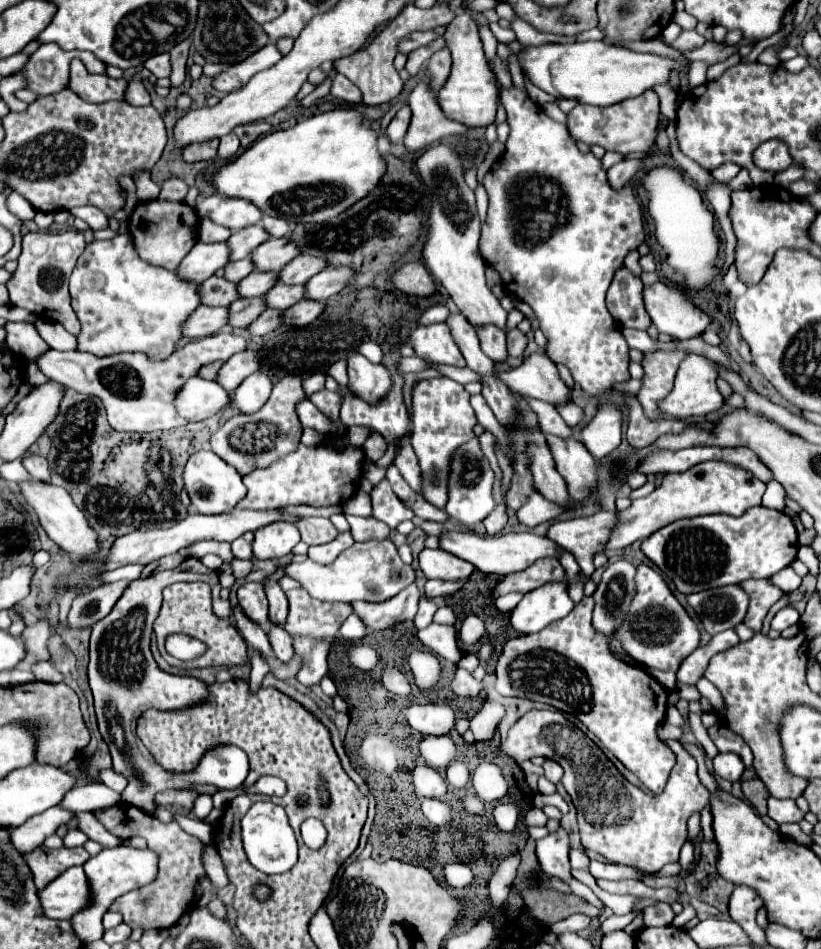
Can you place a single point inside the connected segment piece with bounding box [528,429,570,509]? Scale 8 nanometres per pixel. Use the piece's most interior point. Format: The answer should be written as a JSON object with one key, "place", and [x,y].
{"place":[547,480]}

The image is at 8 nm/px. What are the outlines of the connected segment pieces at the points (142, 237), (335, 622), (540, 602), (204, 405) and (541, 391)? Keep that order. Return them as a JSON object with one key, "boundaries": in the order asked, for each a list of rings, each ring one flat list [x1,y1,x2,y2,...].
{"boundaries":[[[154,199,136,205,128,219,128,233,132,237,136,253,144,261,174,271,178,269,180,261,190,253,190,249,198,243,198,217,178,215,178,203]],[[304,589,286,591,290,601,290,615,286,621,286,631,294,637,334,637,340,625,352,613,350,605,328,603,312,599]],[[542,585,534,593,526,593,518,607,510,613,510,625,518,633,538,633,546,625,566,617,574,607,564,585]],[[192,377,186,381,184,389,176,393,176,409,188,421,204,421,230,403,230,395,216,381,206,381,202,377]],[[542,353,526,357,516,369,498,372,498,378,524,397,540,399,550,405,564,405,570,401,570,389,560,379,556,365]]]}

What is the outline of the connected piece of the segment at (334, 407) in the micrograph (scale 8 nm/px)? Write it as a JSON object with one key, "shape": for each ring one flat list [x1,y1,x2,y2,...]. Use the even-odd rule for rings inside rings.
{"shape":[[322,389,320,393,314,393,314,395,310,397,310,401,312,401,312,403,318,407,318,411,322,411,330,421,340,423,340,417,338,417,338,413,340,413,340,401,342,401,340,393]]}

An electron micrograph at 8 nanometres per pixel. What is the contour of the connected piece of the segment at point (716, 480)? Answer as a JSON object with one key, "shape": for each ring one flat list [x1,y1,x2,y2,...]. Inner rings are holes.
{"shape":[[704,461,690,467,684,473,666,473,662,477,662,485,656,487,648,497,632,501,626,511,620,511,620,529,612,533,612,541,608,541,606,549,622,549,632,545,634,541,642,541,660,527,674,523,676,519,710,515,710,513,726,513,726,515,744,515,750,507,760,505,766,485,752,477,746,469,722,463,722,461]]}

